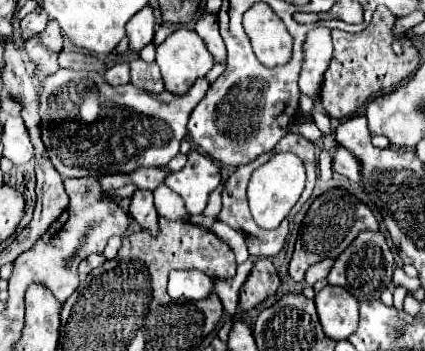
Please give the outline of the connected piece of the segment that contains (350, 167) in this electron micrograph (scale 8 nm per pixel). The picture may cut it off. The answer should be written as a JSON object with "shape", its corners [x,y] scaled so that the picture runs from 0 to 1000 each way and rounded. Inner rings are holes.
{"shape":[[[793,425],[784,436],[784,481],[798,499],[816,504],[821,516],[845,521],[845,510],[849,510],[849,476],[840,470],[840,453],[821,430],[812,430],[812,425]]]}

